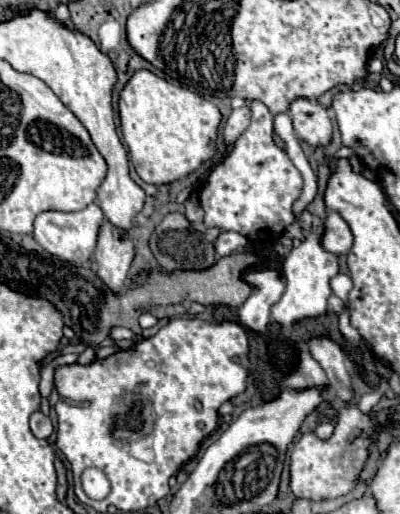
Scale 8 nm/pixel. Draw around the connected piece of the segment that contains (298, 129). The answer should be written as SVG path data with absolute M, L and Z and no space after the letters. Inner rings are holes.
M297 98L289 106L293 128L299 140L311 148L327 148L331 142L331 120L327 110L319 102Z

